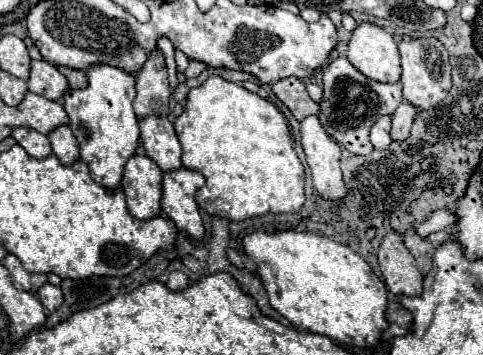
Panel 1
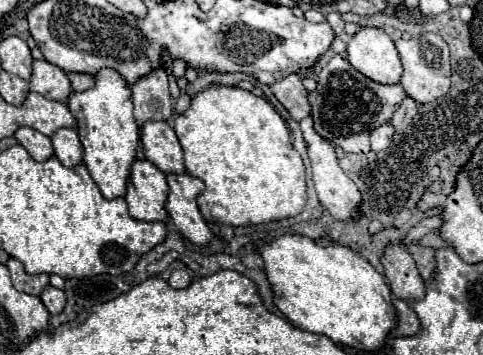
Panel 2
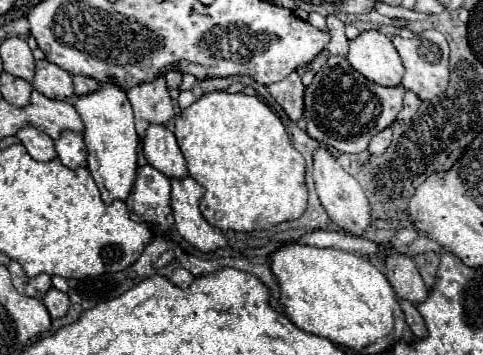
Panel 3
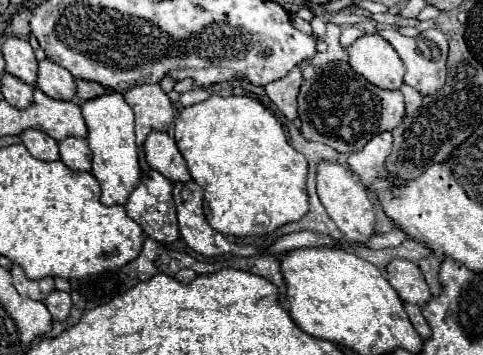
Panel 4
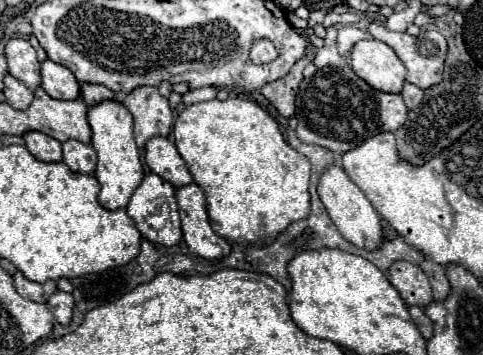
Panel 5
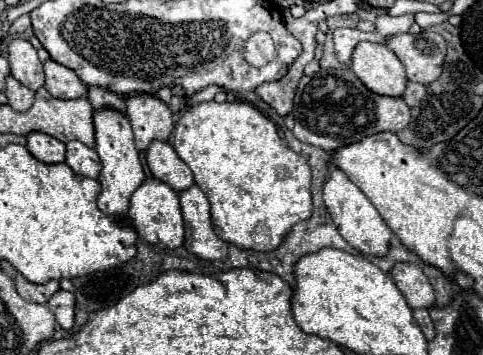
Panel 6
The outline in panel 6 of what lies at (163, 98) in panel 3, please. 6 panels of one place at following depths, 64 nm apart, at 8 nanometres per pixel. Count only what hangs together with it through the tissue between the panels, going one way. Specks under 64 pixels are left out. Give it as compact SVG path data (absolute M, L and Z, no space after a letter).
M136 94L126 100L126 114L134 130L138 150L146 150L152 140L168 140L174 130L170 108L154 94Z

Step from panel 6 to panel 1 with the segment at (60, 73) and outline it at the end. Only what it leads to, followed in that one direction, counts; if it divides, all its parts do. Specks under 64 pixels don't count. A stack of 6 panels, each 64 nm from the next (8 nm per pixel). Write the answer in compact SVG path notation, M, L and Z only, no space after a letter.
M32 60L28 90L40 94L48 100L60 100L64 90L68 88L68 80L56 70L56 66L44 60Z

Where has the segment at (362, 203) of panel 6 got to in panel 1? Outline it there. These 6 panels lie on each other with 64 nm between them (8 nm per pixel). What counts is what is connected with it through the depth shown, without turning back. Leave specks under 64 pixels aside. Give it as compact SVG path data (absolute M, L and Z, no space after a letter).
M316 115L308 116L300 122L300 137L318 194L324 198L344 196L346 188L340 172L340 144L328 138Z

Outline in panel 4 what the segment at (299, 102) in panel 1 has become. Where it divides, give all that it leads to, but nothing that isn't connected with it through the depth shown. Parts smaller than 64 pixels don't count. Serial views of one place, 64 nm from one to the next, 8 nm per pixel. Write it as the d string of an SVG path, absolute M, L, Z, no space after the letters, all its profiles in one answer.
M296 66L288 76L276 82L270 82L264 90L288 120L296 120L300 86L302 86L302 72L300 72L300 66Z

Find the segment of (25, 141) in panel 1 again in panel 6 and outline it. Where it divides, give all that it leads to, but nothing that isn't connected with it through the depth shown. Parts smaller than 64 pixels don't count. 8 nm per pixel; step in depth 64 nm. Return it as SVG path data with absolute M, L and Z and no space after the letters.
M30 132L30 134L26 136L26 140L28 140L26 148L28 148L30 154L32 154L34 158L38 158L40 162L44 162L44 164L64 162L66 146L64 146L60 140L52 138L52 136L48 136L48 134L42 134L42 132Z

